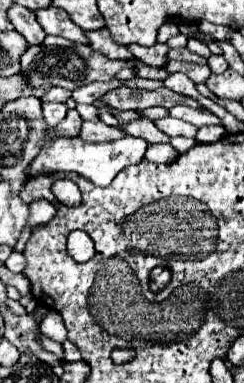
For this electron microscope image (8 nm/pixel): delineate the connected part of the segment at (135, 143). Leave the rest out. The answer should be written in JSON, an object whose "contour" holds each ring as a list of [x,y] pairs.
{"contour":[[[45,103],[43,105],[43,119],[47,123],[47,139],[43,143],[43,149],[35,155],[35,159],[27,167],[27,171],[25,171],[27,179],[65,169],[65,171],[73,171],[73,173],[83,175],[85,179],[89,179],[91,183],[95,183],[99,187],[107,187],[121,169],[125,169],[133,163],[139,163],[143,159],[149,143],[145,139],[133,137],[133,135],[125,135],[123,139],[115,139],[111,143],[83,143],[83,139],[67,137],[67,135],[53,137],[51,131],[65,119],[65,113],[67,113],[65,103]]]}

